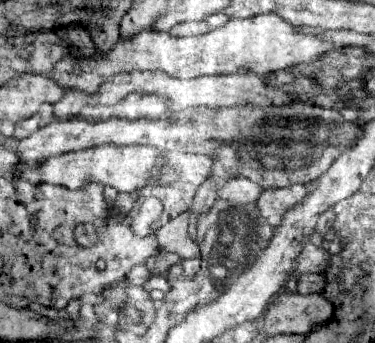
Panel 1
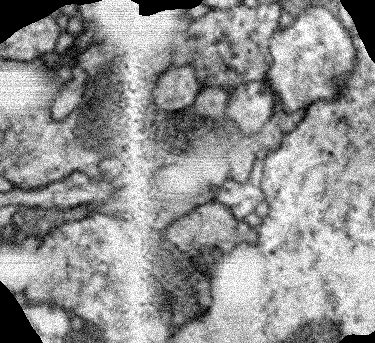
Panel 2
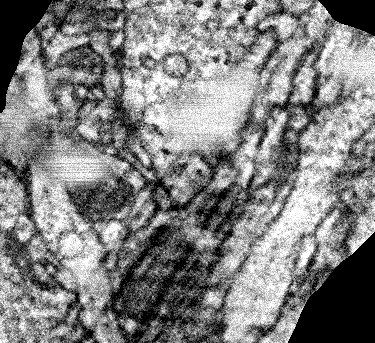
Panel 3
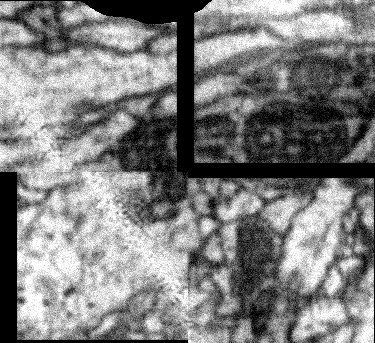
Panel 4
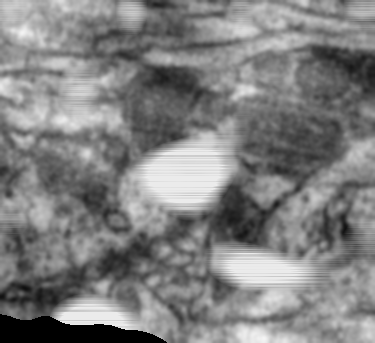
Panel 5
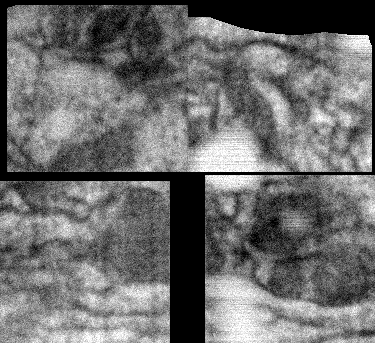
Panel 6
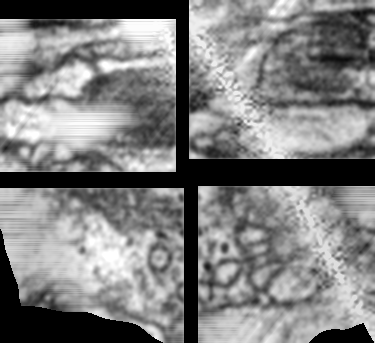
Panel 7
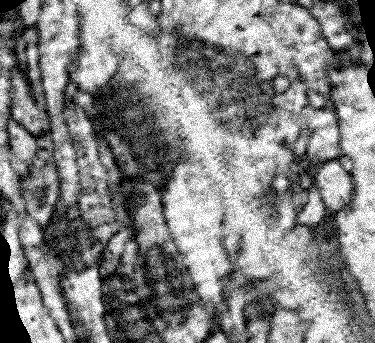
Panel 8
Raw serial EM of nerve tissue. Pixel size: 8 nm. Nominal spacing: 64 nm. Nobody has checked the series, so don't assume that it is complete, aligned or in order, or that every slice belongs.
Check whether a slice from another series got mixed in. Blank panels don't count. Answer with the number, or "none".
2

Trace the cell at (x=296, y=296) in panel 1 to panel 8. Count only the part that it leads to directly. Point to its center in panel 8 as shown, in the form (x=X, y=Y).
(x=333, y=181)

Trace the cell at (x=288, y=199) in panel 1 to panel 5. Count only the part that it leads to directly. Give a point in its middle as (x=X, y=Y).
(x=265, y=189)

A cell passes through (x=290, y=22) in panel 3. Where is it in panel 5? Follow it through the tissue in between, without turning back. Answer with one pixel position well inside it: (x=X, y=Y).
(x=21, y=141)

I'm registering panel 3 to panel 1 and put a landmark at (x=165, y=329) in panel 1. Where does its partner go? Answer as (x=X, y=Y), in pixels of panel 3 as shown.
(x=57, y=82)

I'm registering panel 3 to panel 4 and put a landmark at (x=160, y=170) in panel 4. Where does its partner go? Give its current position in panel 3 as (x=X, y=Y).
(x=212, y=165)

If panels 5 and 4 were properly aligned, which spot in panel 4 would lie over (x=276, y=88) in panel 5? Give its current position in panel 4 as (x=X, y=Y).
(x=272, y=98)

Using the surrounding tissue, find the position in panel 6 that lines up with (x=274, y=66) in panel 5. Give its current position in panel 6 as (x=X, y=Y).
(x=289, y=283)

